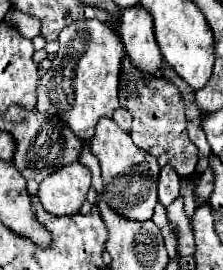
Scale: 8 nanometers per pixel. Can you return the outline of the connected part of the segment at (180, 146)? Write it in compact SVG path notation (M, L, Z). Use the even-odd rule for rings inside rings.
M124 53L122 69L120 69L118 97L120 97L120 107L128 109L134 119L132 131L130 131L134 145L138 145L142 151L154 155L158 159L160 167L172 165L180 177L192 175L196 161L198 161L198 153L196 153L194 143L188 139L184 101L180 97L180 91L168 79L164 79L160 75L146 75L144 71L136 69L132 65L130 57Z

